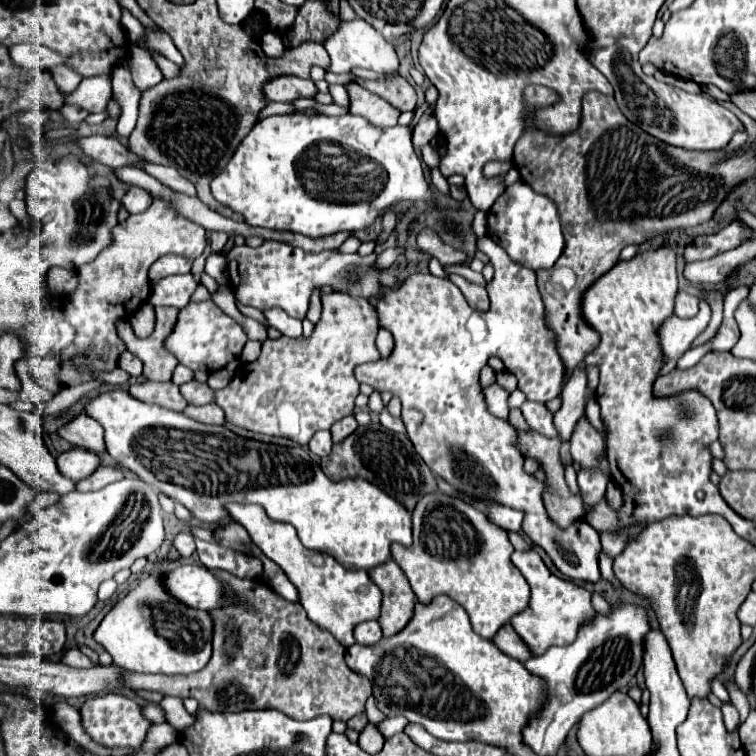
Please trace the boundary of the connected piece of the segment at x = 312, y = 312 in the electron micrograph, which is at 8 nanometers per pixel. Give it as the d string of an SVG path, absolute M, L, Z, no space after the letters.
M315 290L309 302L309 312L307 312L307 320L311 320L313 324L317 324L321 318L321 290Z

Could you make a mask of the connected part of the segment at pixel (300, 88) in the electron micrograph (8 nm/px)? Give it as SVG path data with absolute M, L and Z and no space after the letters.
M277 76L263 84L263 94L273 102L293 102L297 98L313 98L315 84L297 76Z

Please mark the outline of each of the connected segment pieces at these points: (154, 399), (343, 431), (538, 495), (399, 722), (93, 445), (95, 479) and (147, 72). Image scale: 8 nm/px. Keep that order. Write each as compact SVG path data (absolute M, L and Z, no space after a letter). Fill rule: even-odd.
M135 382L129 386L129 394L137 400L159 404L175 412L181 412L187 406L183 396L179 394L179 388L173 382Z
M345 416L341 420L337 420L333 426L331 426L331 434L333 434L333 442L339 442L343 438L347 438L353 430L357 428L357 422L355 422L355 416Z
M487 236L477 238L477 242L479 250L491 256L495 268L495 278L487 286L491 308L487 312L471 310L461 290L449 278L435 278L431 274L407 276L401 284L381 292L377 304L373 306L377 312L379 328L385 328L389 332L401 332L401 340L395 340L395 348L389 358L361 364L355 370L355 378L361 384L369 384L375 390L389 390L391 394L401 398L401 418L407 426L407 436L419 456L435 474L439 474L443 480L447 480L453 488L459 488L461 492L471 492L471 496L487 496L503 506L527 512L523 532L533 540L533 544L541 546L547 552L557 570L571 580L595 584L601 578L599 562L595 560L595 552L599 552L601 548L599 534L589 524L571 524L567 532L559 532L559 528L555 528L555 524L547 520L547 512L543 512L543 482L523 472L523 456L515 448L513 426L505 420L493 418L487 412L479 386L481 368L487 364L489 356L499 356L509 368L509 372L519 380L519 388L527 394L527 400L539 400L545 404L547 400L553 400L561 394L565 384L565 364L557 352L555 334L547 328L545 322L545 304L537 288L537 274L535 270L515 264L507 256L507 252L499 248L499 244L487 240ZM415 412L423 414L421 424L415 422Z
M393 716L393 718L387 718L377 723L376 726L383 737L387 739L397 734L397 732L401 732L405 728L405 724L407 724L407 720L403 716Z
M79 414L73 420L69 420L65 426L61 426L57 430L57 434L63 440L67 440L71 446L87 448L87 450L93 450L93 452L99 452L99 454L105 452L101 424L95 422L95 420L91 420L85 414Z
M101 466L99 470L95 470L91 476L87 476L85 480L79 480L79 488L81 492L91 492L91 490L101 490L103 486L111 484L111 482L117 482L117 480L123 480L125 474L123 470L119 468L111 468L111 466Z
M131 44L129 48L129 64L131 64L133 82L139 90L149 90L163 80L163 74L159 66L153 62L153 58L149 56L149 52L135 44Z

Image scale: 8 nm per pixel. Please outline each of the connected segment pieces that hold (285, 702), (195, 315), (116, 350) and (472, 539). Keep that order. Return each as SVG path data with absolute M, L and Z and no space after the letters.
M213 570L223 576L223 580L231 580L251 604L255 604L255 612L245 612L245 608L225 608L223 612L211 612L215 620L213 630L213 656L207 662L207 666L191 676L179 676L179 674L135 674L131 672L131 684L135 688L161 692L165 696L177 696L177 698L195 698L201 708L211 712L241 712L241 710L279 710L295 720L311 720L321 714L329 714L333 720L347 722L349 718L361 714L365 708L365 700L371 696L371 680L367 680L363 674L353 672L345 664L345 648L331 636L331 632L323 632L321 628L315 628L311 620L307 620L307 614L303 612L301 604L291 604L283 598L279 598L267 584L253 582L253 580L241 580L237 576L231 576L223 570Z
M213 300L189 302L183 310L179 310L179 320L171 336L165 340L167 350L173 352L183 366L191 370L205 370L205 372L221 370L229 362L237 360L241 356L245 342L247 342L247 334L243 326L231 316L227 316Z
M155 196L151 208L143 214L129 216L125 222L115 226L115 244L105 248L91 264L85 264L79 274L77 290L65 298L63 312L69 324L77 330L75 342L65 348L59 356L61 362L61 382L81 384L91 380L89 374L77 372L79 364L95 366L97 370L113 370L117 368L119 356L125 350L125 344L119 340L115 332L117 320L127 320L133 312L147 300L151 292L151 284L147 278L149 266L165 256L165 254L181 254L187 258L199 258L205 250L205 230L181 216L171 204L167 204L161 196Z
M437 490L423 496L413 510L413 544L411 546L401 546L397 542L391 544L391 556L405 572L419 602L427 602L437 594L451 596L469 614L473 630L487 640L491 640L491 636L495 636L495 632L503 624L507 624L511 616L515 616L515 612L521 612L531 596L527 580L523 580L523 574L511 564L509 558L511 552L513 546L503 528L497 528L493 522L487 520L483 512L479 512L465 500L447 496Z

